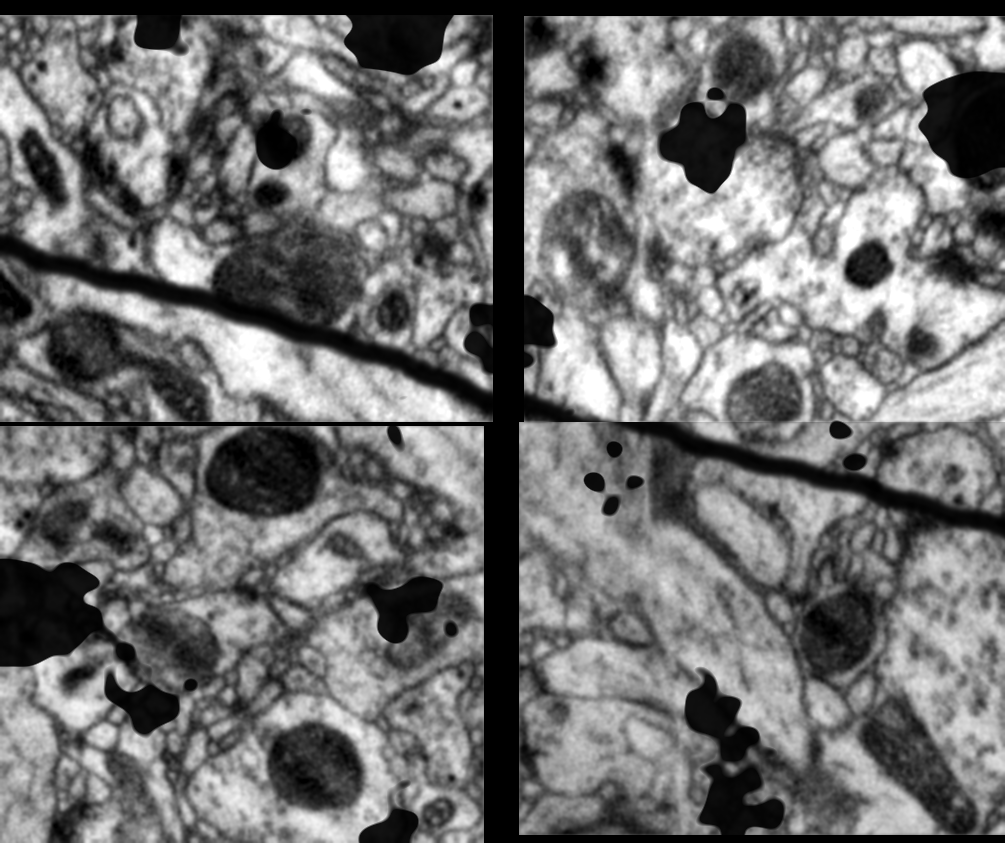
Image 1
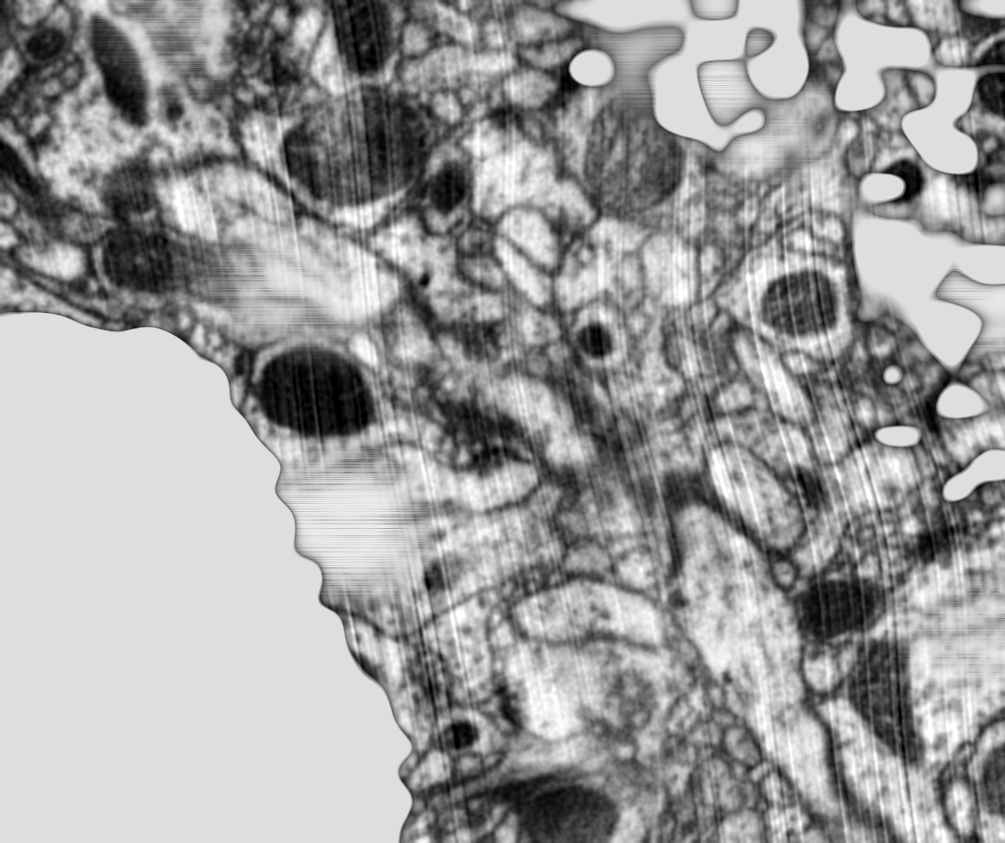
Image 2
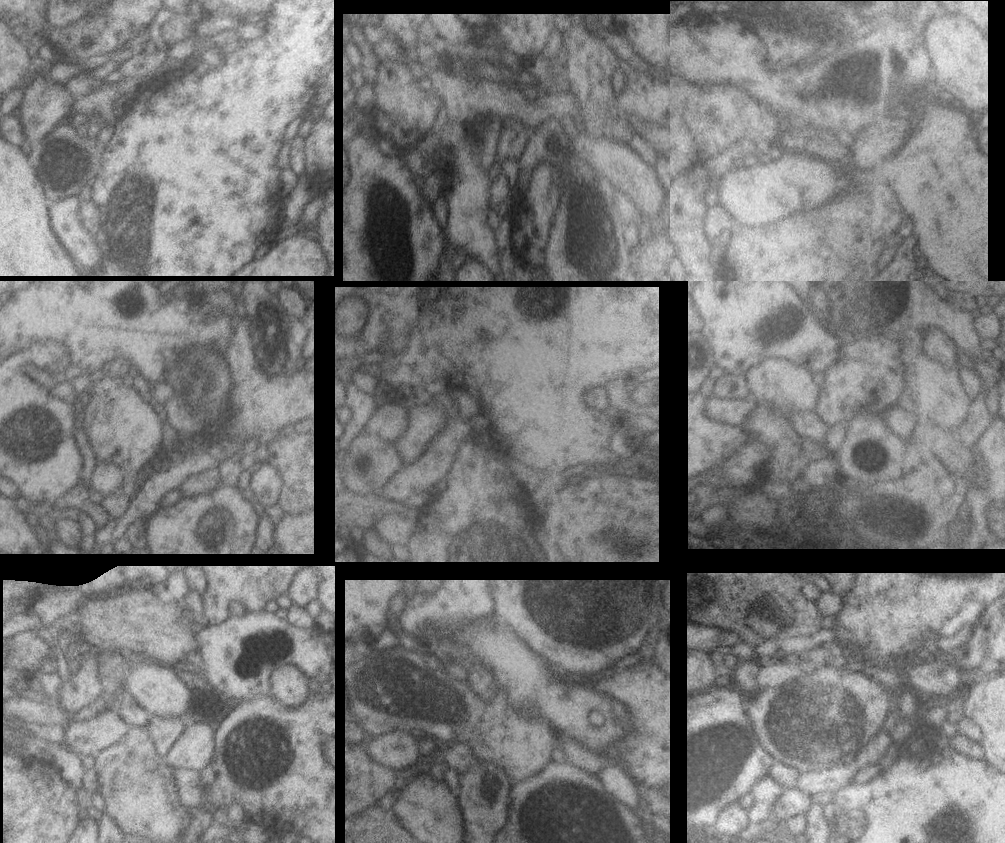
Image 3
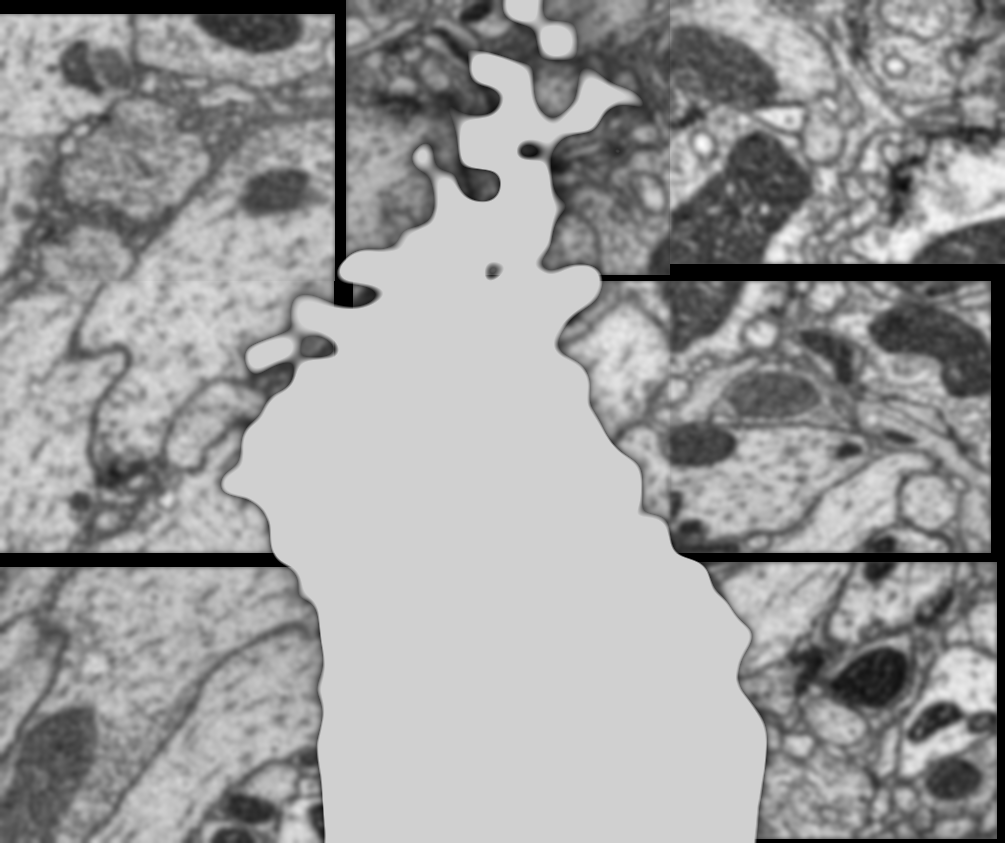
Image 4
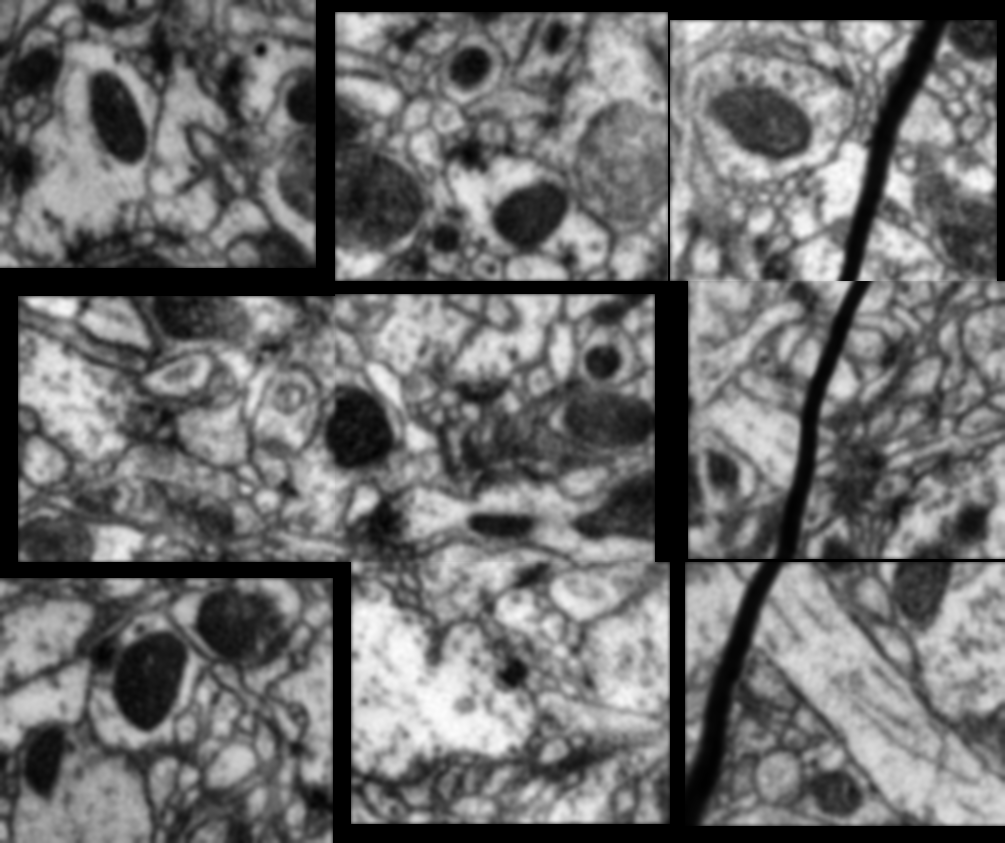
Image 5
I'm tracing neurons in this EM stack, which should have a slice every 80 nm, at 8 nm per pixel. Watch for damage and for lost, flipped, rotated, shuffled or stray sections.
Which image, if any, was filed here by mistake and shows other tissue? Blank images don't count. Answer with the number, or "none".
4

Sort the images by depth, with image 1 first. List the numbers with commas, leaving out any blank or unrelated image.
1, 2, 3, 5

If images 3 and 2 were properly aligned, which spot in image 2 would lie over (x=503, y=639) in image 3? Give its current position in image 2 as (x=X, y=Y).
(x=265, y=203)

